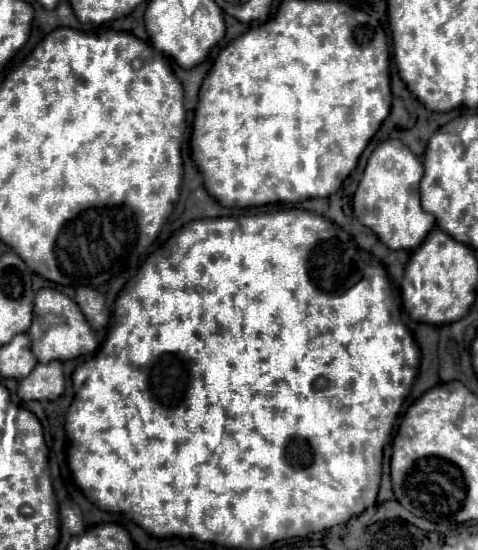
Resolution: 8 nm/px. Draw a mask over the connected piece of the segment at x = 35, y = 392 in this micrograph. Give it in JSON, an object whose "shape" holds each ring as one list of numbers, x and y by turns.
{"shape":[[53,361,47,365,37,365,29,377,19,383,19,397,23,401,31,399,57,399,65,389,61,361]]}

